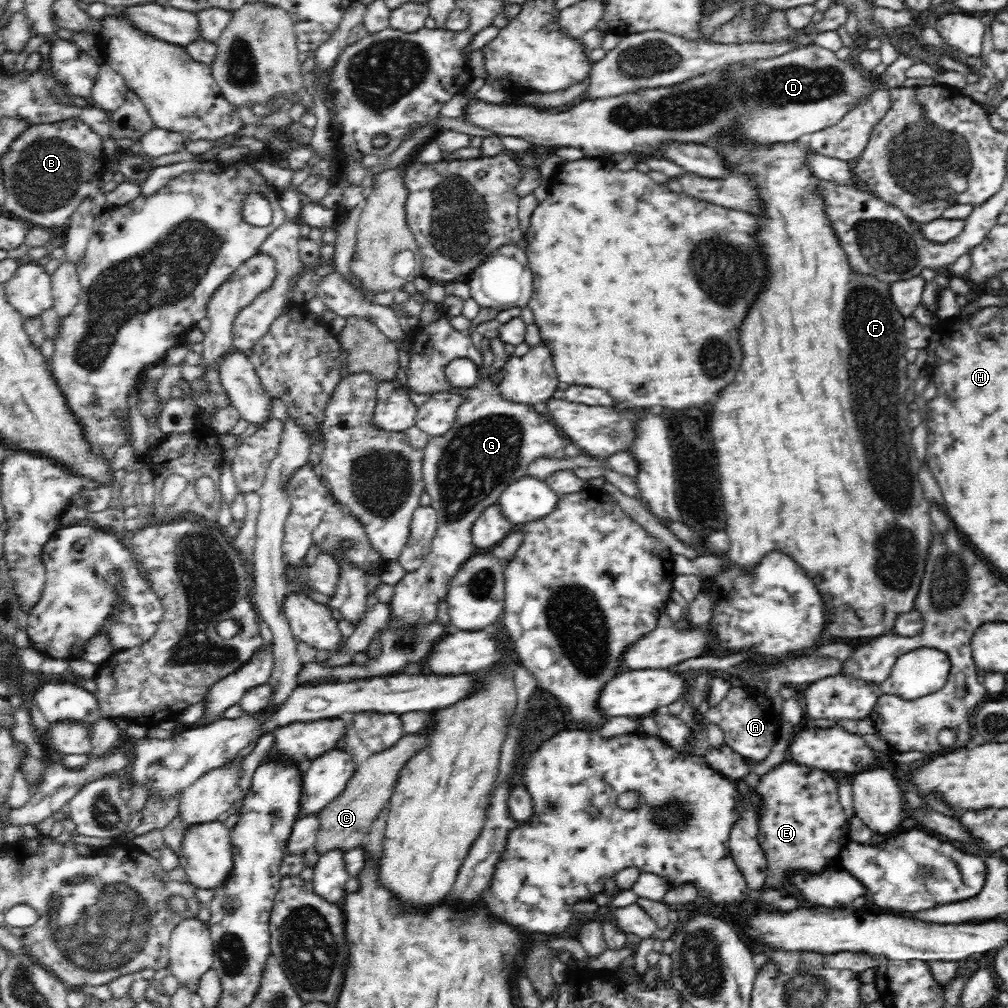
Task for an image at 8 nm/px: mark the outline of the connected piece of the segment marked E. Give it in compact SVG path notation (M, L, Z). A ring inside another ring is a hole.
M788 760L781 762L760 776L754 793L758 793L758 843L764 851L766 865L766 878L764 887L786 888L791 884L791 878L800 873L815 875L828 867L838 867L839 854L849 840L849 827L847 826L847 815L838 801L836 791L836 779L822 770L812 770L809 766L798 764Z

